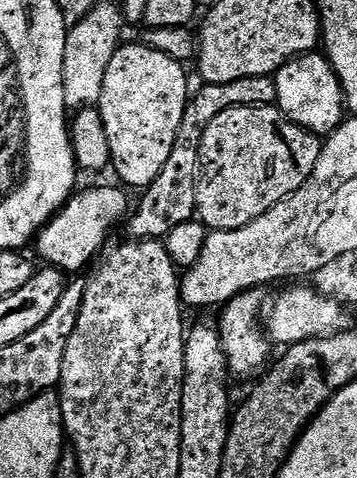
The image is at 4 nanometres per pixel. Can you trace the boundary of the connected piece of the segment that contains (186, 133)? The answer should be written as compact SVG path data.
M262 78L242 79L220 87L207 85L202 89L204 91L199 91L196 95L194 92L187 104L181 117L181 129L177 129L177 141L173 141L173 153L169 153L169 161L165 161L165 169L161 169L161 173L157 173L154 181L142 192L143 200L139 203L139 209L134 210L126 224L127 231L131 234L128 236L132 240L166 240L167 235L177 229L177 225L185 225L185 221L196 218L201 141L205 137L205 129L209 129L209 121L213 121L217 113L225 113L225 109L230 107L262 107L270 104L273 99L272 84Z

